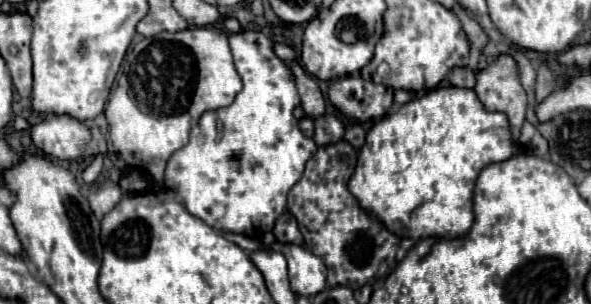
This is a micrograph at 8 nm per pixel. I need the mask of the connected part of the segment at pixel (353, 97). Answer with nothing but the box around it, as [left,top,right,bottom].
[327,74,393,122]

